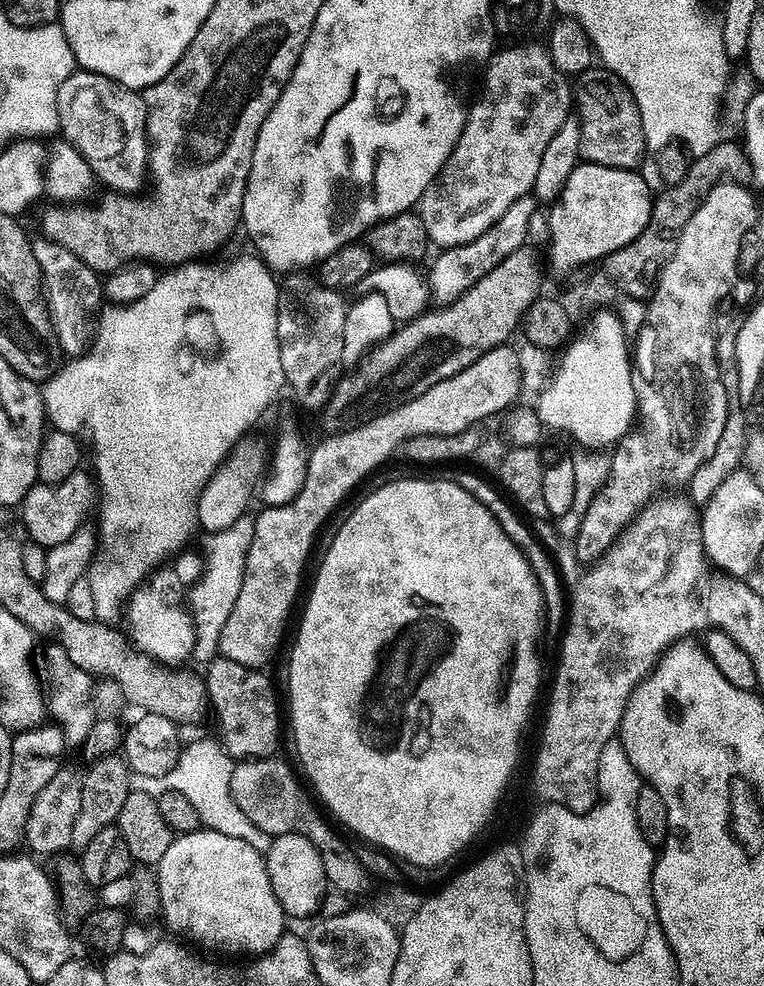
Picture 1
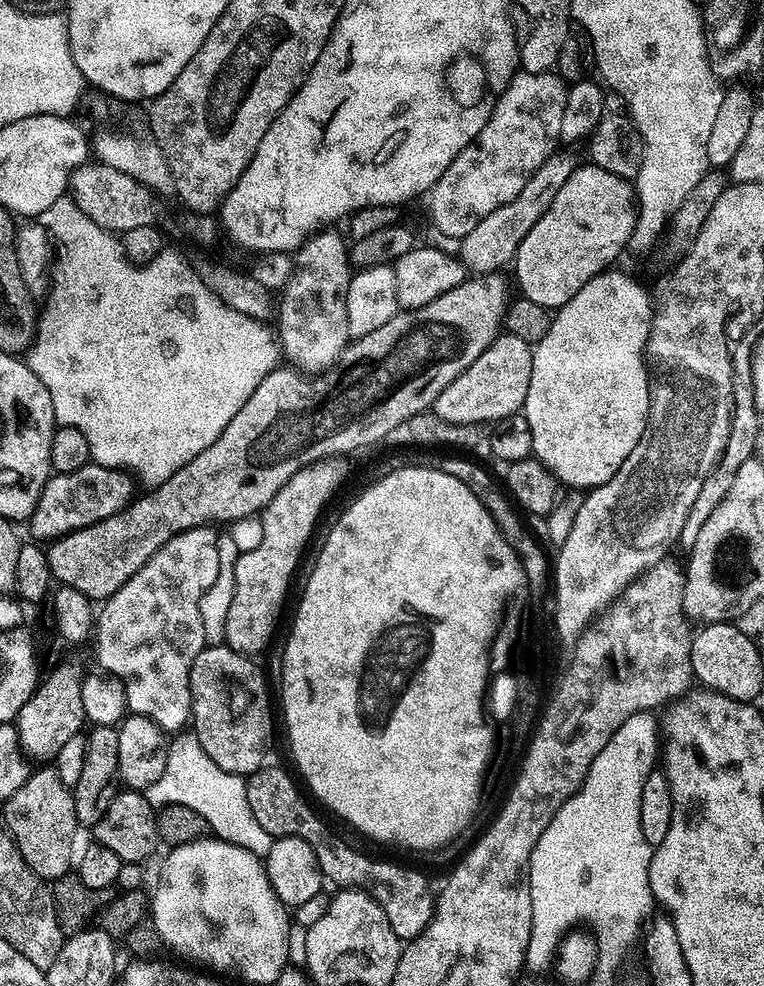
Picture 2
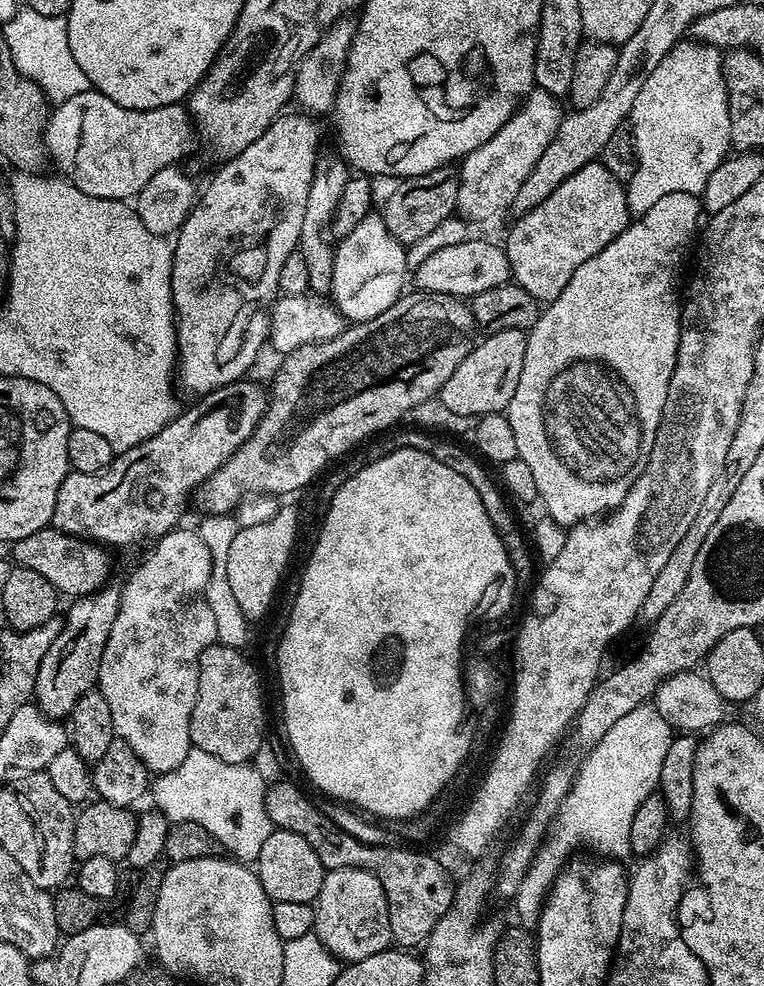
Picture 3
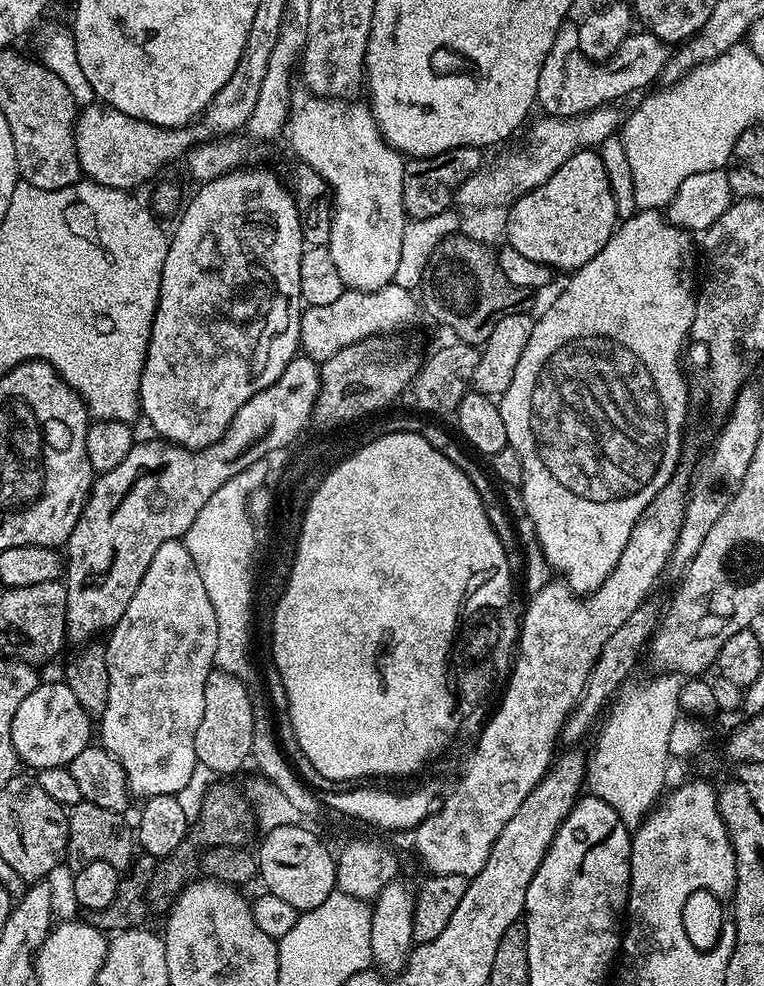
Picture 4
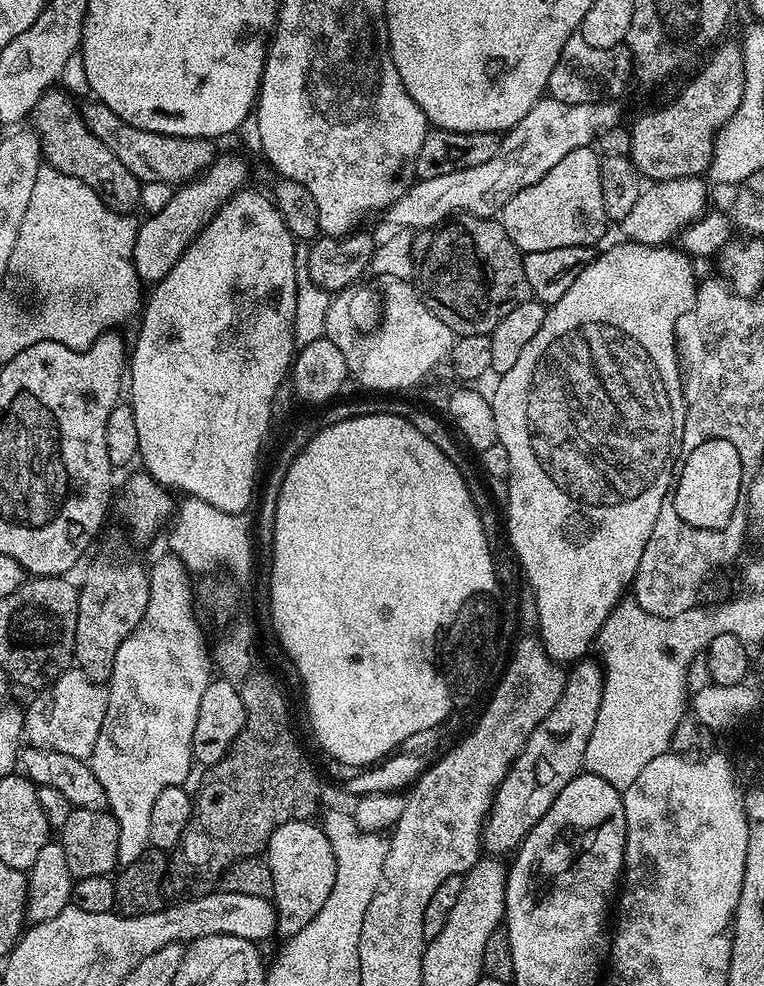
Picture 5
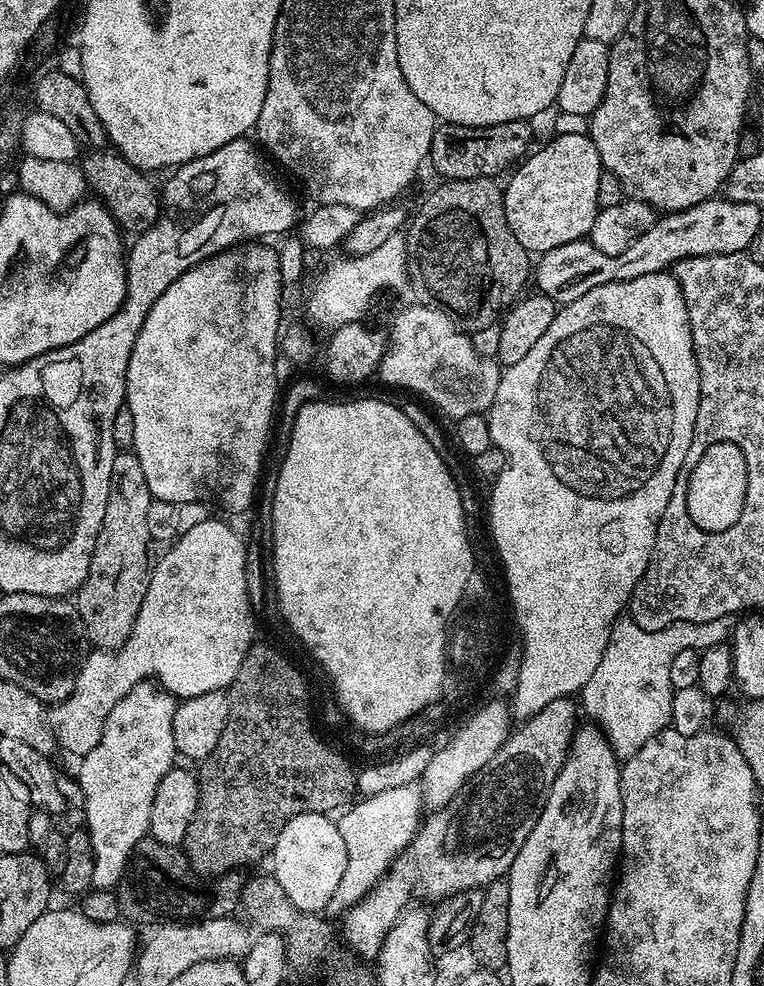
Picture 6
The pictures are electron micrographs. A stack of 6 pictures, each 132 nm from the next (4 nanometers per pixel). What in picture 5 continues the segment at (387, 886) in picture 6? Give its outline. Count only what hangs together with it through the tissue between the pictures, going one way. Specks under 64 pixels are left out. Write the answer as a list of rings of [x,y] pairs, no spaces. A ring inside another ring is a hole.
[[[592,659],[575,661],[573,668],[576,669],[567,673],[568,681],[562,690],[562,698],[558,698],[558,702],[554,702],[554,710],[538,722],[503,782],[496,787],[492,811],[484,821],[482,848],[485,853],[515,853],[526,834],[530,834],[546,810],[554,806],[554,798],[558,798],[571,780],[580,775],[586,745],[590,742],[590,734],[594,734],[594,722],[598,722],[598,710],[604,694],[604,669],[599,659]]]

